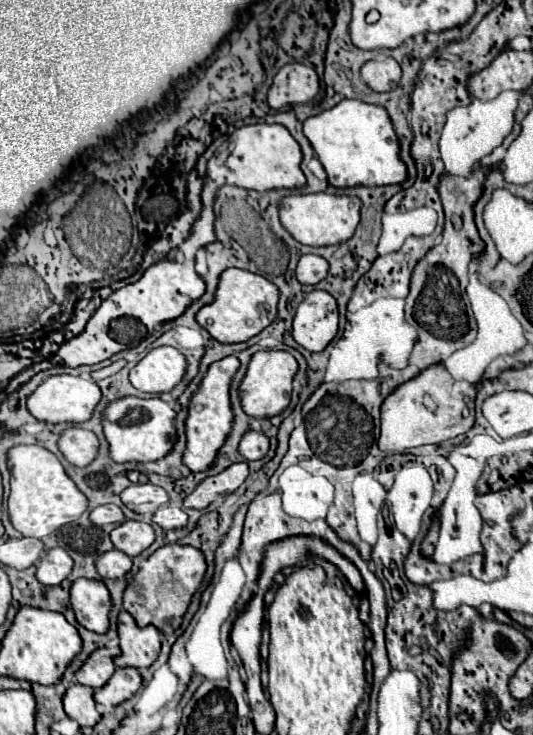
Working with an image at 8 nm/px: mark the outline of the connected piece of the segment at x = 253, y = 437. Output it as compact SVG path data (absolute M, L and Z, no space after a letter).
M248 431L248 435L244 435L244 439L240 441L238 449L248 461L258 461L258 459L264 459L268 455L270 439L264 433Z

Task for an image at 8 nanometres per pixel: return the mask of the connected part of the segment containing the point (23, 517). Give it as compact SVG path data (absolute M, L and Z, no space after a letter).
M38 445L12 447L8 451L8 467L12 471L8 499L10 521L14 529L18 529L24 537L44 539L66 523L76 521L88 509L86 495L74 485L58 457L48 449Z

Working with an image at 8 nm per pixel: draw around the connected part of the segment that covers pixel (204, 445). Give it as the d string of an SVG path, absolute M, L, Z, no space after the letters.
M230 355L230 357L224 357L216 363L212 363L206 377L202 379L198 391L192 395L188 419L186 419L188 441L186 441L186 451L184 451L184 463L192 473L208 471L214 465L214 459L216 459L220 447L224 445L224 441L228 439L228 435L232 431L234 413L232 413L232 405L230 405L230 383L238 369L240 369L240 361L236 355Z

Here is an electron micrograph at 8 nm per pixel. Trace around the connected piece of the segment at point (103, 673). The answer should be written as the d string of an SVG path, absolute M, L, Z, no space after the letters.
M102 647L102 649L96 649L88 661L84 663L84 667L76 673L76 679L82 683L82 685L88 685L92 689L100 689L108 683L108 679L114 675L116 671L116 665L114 665L114 657L120 655L120 649L114 647Z

